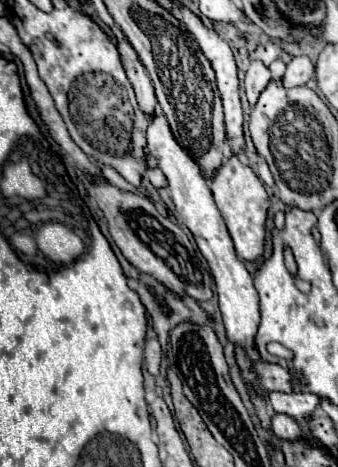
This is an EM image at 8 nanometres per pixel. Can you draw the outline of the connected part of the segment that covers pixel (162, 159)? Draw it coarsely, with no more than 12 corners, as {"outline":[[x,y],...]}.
{"outline":[[155,108],[147,152],[215,278],[227,338],[263,392],[293,372],[259,360],[259,298],[199,164]]}

